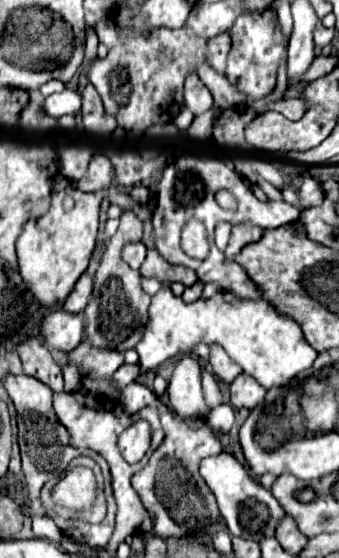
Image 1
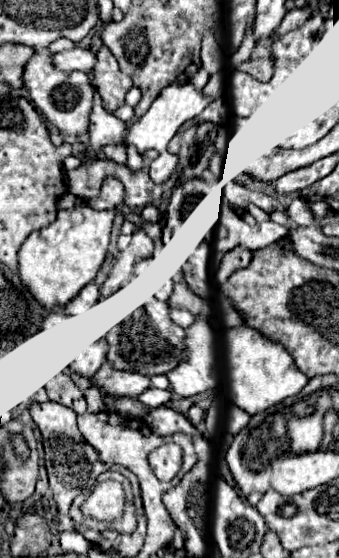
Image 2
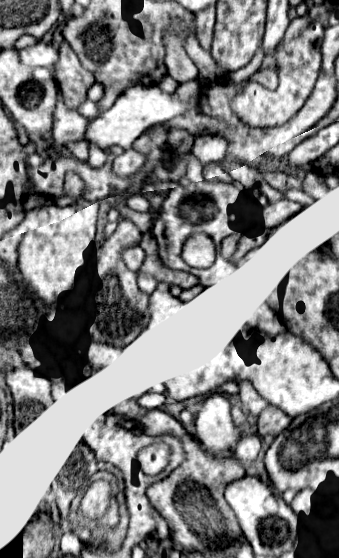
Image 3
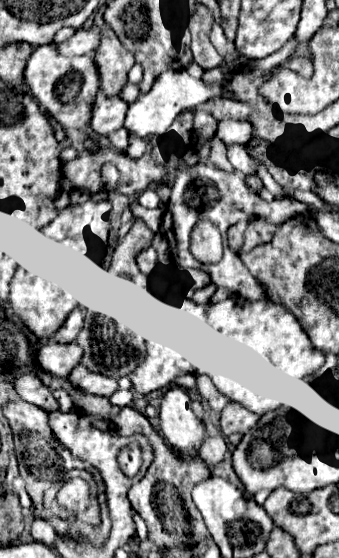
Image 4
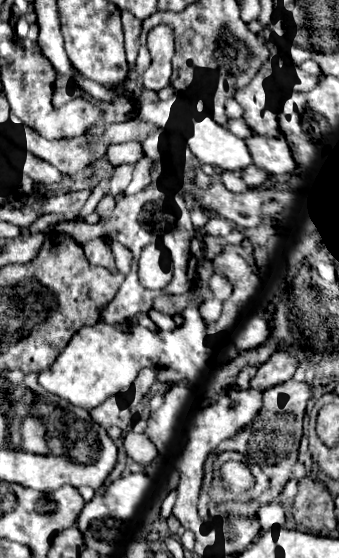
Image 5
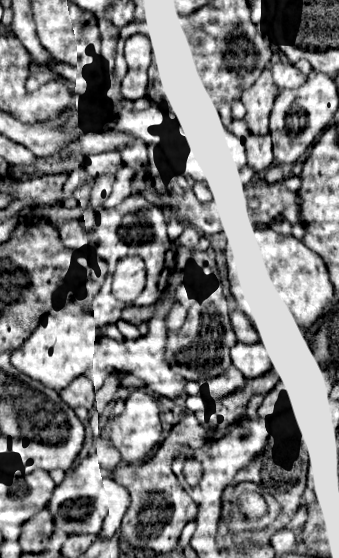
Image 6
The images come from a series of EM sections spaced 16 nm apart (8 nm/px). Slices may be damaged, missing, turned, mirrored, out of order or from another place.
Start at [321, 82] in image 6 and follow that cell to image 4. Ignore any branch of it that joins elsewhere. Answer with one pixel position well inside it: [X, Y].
[69, 86]

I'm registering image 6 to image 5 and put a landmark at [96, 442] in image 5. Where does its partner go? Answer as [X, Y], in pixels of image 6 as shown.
[65, 424]

